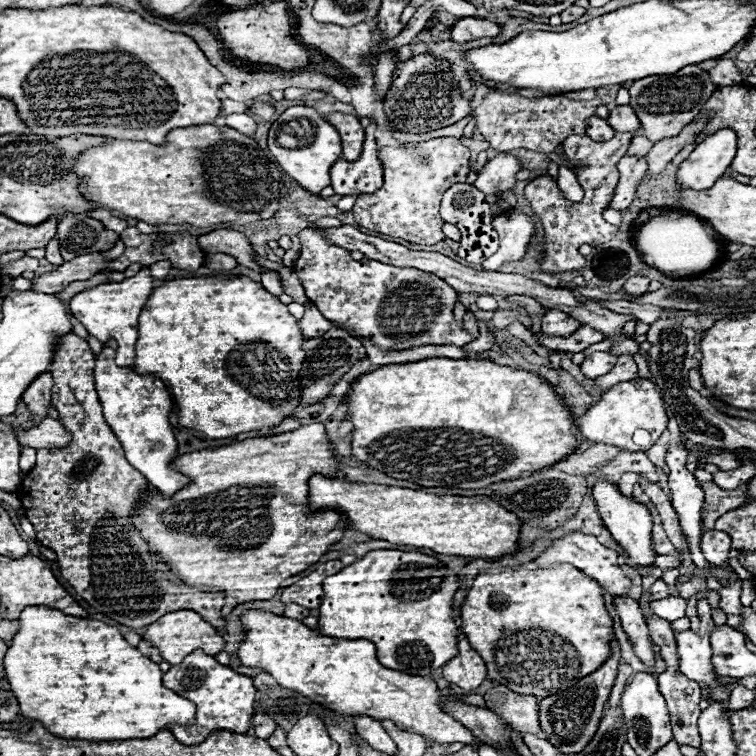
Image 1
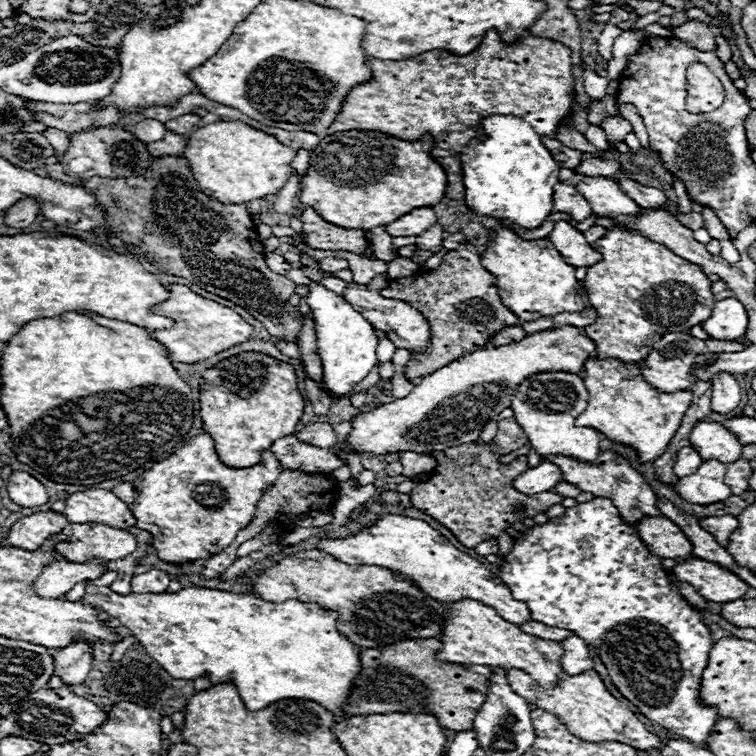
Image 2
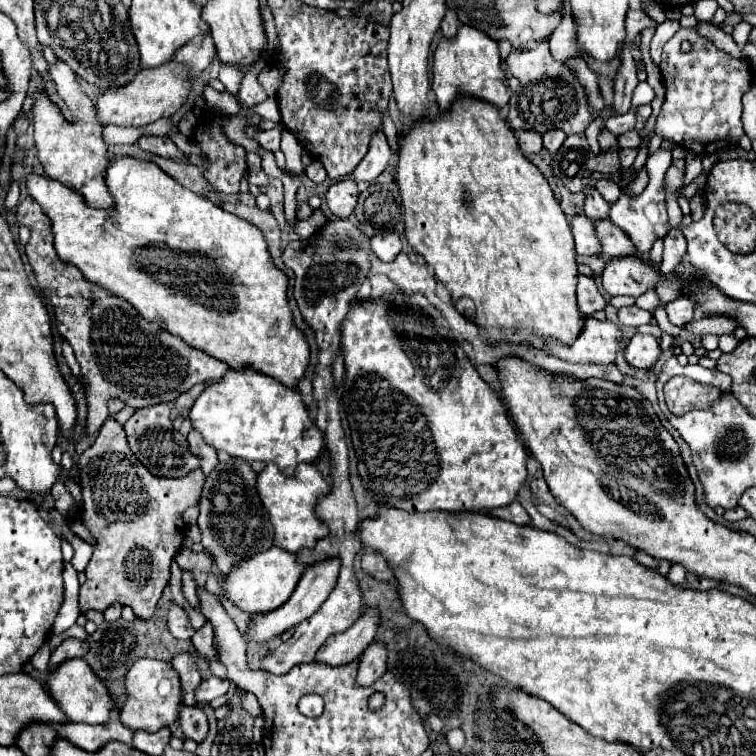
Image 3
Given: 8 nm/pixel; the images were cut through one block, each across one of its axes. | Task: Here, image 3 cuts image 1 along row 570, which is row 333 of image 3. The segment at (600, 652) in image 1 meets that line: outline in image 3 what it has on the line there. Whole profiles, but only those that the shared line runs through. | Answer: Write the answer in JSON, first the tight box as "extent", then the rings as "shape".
{"extent":[396,98,586,350],"shape":[[[458,98],[458,102],[448,112],[442,112],[436,120],[416,122],[410,128],[410,132],[402,136],[402,146],[398,152],[396,168],[398,168],[396,182],[398,182],[402,204],[404,204],[404,224],[406,224],[404,232],[406,232],[408,244],[412,244],[412,248],[426,258],[428,266],[434,268],[436,280],[440,280],[452,292],[454,300],[460,300],[460,298],[474,300],[476,310],[470,316],[482,330],[498,330],[504,336],[508,336],[508,342],[512,344],[530,344],[544,350],[548,350],[546,346],[548,338],[556,338],[562,344],[572,344],[580,336],[586,318],[584,314],[580,314],[578,302],[576,302],[578,264],[576,264],[574,238],[572,238],[568,220],[564,212],[560,210],[560,204],[554,198],[554,192],[550,184],[546,182],[546,178],[542,176],[542,172],[522,156],[514,132],[510,130],[508,122],[500,118],[500,112],[496,106],[476,100],[476,98]]]}

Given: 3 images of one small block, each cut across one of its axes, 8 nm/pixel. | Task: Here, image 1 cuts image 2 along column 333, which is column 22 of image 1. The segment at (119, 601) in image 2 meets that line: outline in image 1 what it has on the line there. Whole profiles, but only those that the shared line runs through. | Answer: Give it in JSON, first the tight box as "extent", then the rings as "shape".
{"extent":[4,606,196,742],"shape":[[[26,606],[20,614],[20,628],[4,654],[4,672],[14,690],[20,712],[42,722],[52,734],[64,740],[112,742],[150,738],[170,724],[194,724],[196,706],[180,694],[162,686],[162,672],[148,656],[132,648],[118,628],[98,620],[76,618],[48,606]]]}

